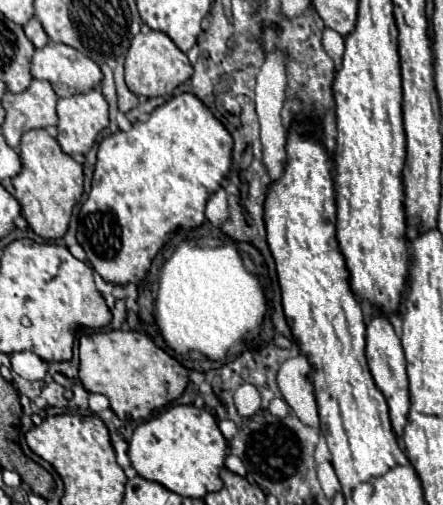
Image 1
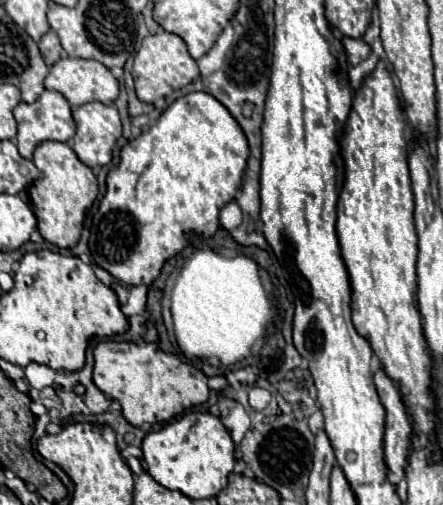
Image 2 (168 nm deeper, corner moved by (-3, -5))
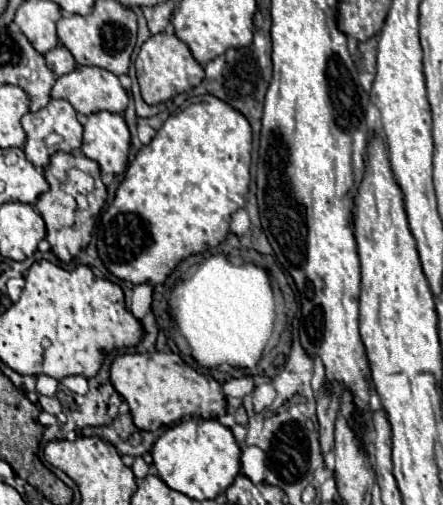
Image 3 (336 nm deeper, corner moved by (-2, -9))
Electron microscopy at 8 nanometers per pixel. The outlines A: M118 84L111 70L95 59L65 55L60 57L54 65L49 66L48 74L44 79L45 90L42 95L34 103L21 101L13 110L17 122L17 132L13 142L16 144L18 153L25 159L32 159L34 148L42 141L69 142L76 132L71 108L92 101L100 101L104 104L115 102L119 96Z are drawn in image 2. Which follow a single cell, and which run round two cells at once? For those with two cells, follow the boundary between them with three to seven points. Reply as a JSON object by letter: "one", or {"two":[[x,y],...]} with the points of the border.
{"A":{"two":[[45,89],[57,90],[71,107]]}}

